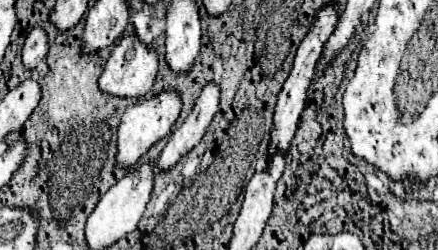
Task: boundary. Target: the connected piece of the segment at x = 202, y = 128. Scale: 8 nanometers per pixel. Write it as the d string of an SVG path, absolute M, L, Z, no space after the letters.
M208 83L202 89L190 117L180 127L174 129L166 147L162 149L156 161L160 173L170 171L190 149L194 149L202 141L214 113L218 111L218 97L220 97L220 91L216 83Z

